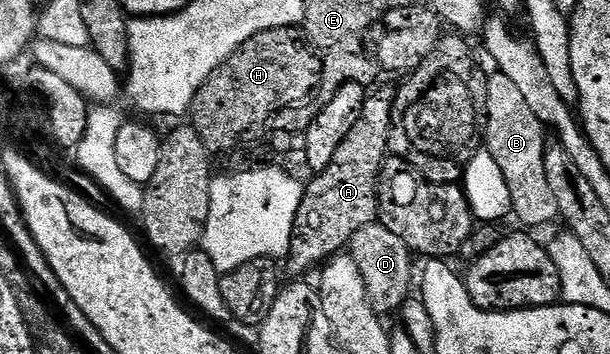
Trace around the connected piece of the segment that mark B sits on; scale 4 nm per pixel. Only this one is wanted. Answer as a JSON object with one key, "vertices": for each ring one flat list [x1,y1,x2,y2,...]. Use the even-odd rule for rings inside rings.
{"vertices":[[494,73,486,81,486,125,484,128,485,150,496,157,504,181,508,181,508,193,512,193,510,210,513,218,523,223,523,228,542,227,559,218,556,196,548,185,544,173,544,153,548,146,547,128,543,126,523,94,511,78]]}

